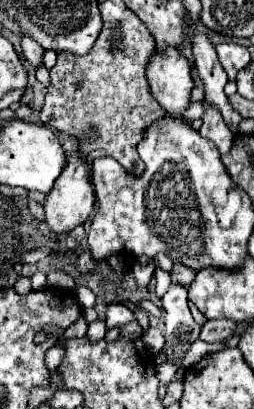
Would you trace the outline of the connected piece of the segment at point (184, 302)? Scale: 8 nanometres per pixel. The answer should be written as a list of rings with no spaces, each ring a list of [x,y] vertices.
[[[170,285],[170,289],[162,297],[162,305],[166,311],[166,345],[164,353],[168,355],[168,363],[176,363],[178,367],[186,369],[182,365],[182,359],[190,345],[200,335],[200,325],[194,323],[192,313],[188,309],[188,289],[180,285]]]

